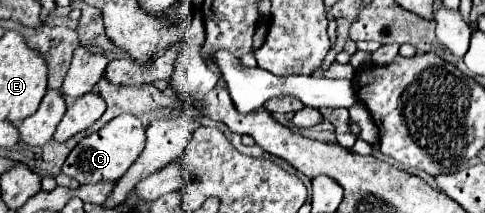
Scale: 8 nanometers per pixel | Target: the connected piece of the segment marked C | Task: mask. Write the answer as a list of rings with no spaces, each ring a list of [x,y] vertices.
[[[130,114],[116,116],[98,132],[86,136],[66,158],[62,164],[62,172],[66,176],[76,178],[80,184],[96,184],[100,180],[118,180],[140,156],[146,140],[144,124]]]

